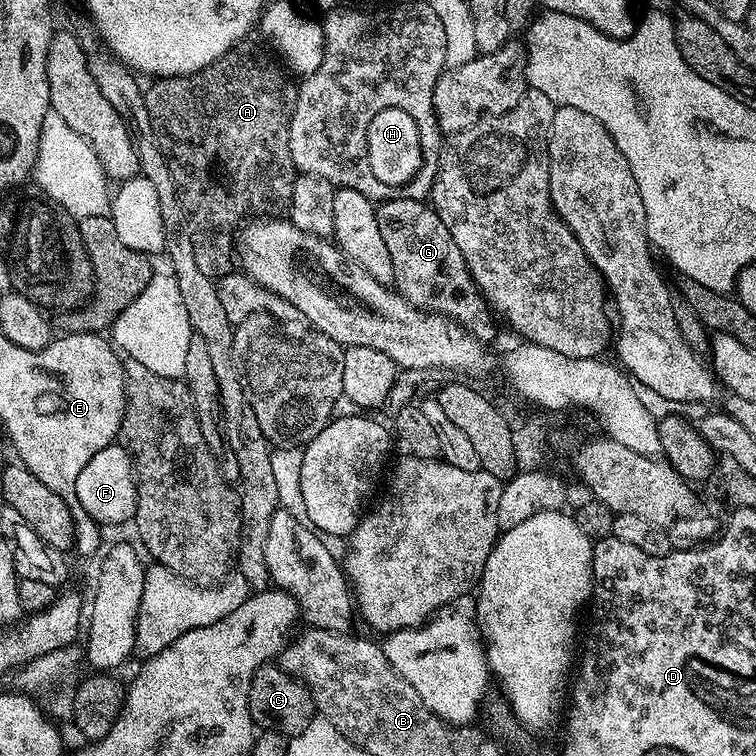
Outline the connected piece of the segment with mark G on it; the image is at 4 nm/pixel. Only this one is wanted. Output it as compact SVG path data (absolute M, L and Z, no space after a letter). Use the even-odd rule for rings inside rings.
M406 198L381 200L376 204L376 217L394 262L395 291L416 308L449 316L477 340L488 342L492 336L493 313L484 293L468 273L462 250L458 250L458 242L450 238L450 230L446 230L431 203Z

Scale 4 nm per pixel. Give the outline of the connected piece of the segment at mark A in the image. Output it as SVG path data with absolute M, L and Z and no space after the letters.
M241 42L222 54L210 66L198 70L189 76L166 76L151 81L144 93L146 110L150 118L150 126L158 138L158 146L162 146L162 154L170 166L170 174L176 183L180 206L184 211L184 222L190 234L190 243L194 245L194 259L202 274L219 278L228 275L234 268L234 235L238 230L238 220L244 222L249 218L280 218L287 213L294 198L294 182L298 175L294 166L294 158L290 158L290 122L296 105L297 85L288 81L289 73L279 64L276 65L260 48L251 48L248 42Z

